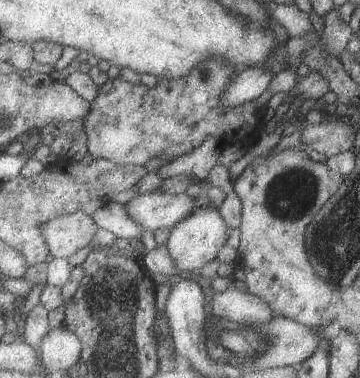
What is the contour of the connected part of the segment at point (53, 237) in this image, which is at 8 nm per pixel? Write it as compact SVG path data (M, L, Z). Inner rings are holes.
M78 211L70 216L50 220L44 228L44 234L55 257L70 258L90 246L100 229L93 215Z

